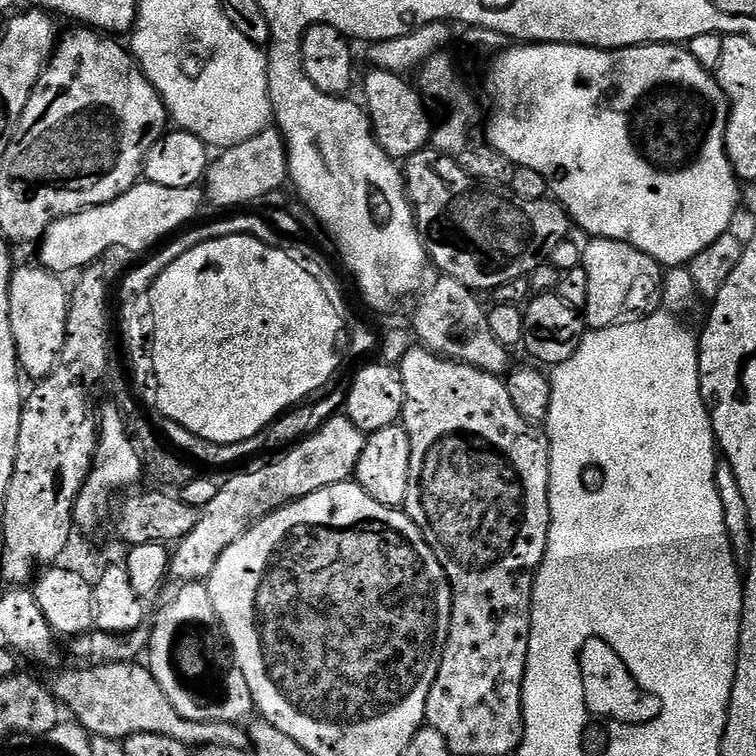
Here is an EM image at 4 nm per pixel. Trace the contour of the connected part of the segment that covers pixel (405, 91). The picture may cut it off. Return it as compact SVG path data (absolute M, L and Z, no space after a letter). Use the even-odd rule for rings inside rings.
M372 70L364 80L363 107L368 113L376 141L385 154L397 162L425 151L432 143L434 123L428 113L426 97L415 83L407 84L403 75L383 70Z

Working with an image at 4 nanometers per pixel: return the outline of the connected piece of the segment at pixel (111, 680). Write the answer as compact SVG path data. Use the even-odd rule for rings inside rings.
M110 663L102 667L86 666L77 669L58 675L51 682L50 690L58 702L74 714L73 719L83 725L85 731L91 735L121 741L138 733L152 733L174 738L190 748L216 744L228 745L242 751L249 749L247 729L237 723L198 723L182 718L162 693L162 688L158 686L152 672L141 663Z

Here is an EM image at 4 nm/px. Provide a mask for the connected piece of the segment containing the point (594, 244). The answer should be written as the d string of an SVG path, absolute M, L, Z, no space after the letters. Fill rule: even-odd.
M592 238L587 242L589 244L585 243L582 248L582 273L584 272L585 278L588 279L588 297L584 300L582 316L587 327L592 330L609 328L615 324L629 324L649 315L654 308L652 303L655 300L657 303L662 292L661 265L657 264L654 258L650 258L650 254L646 254L626 242L599 238Z

